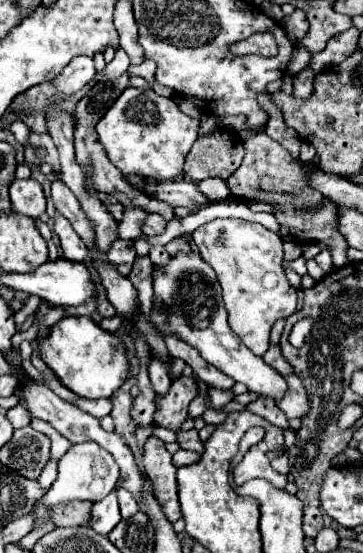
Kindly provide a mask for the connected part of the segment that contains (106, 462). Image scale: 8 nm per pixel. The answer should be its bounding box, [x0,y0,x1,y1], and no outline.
[31,442,119,530]

